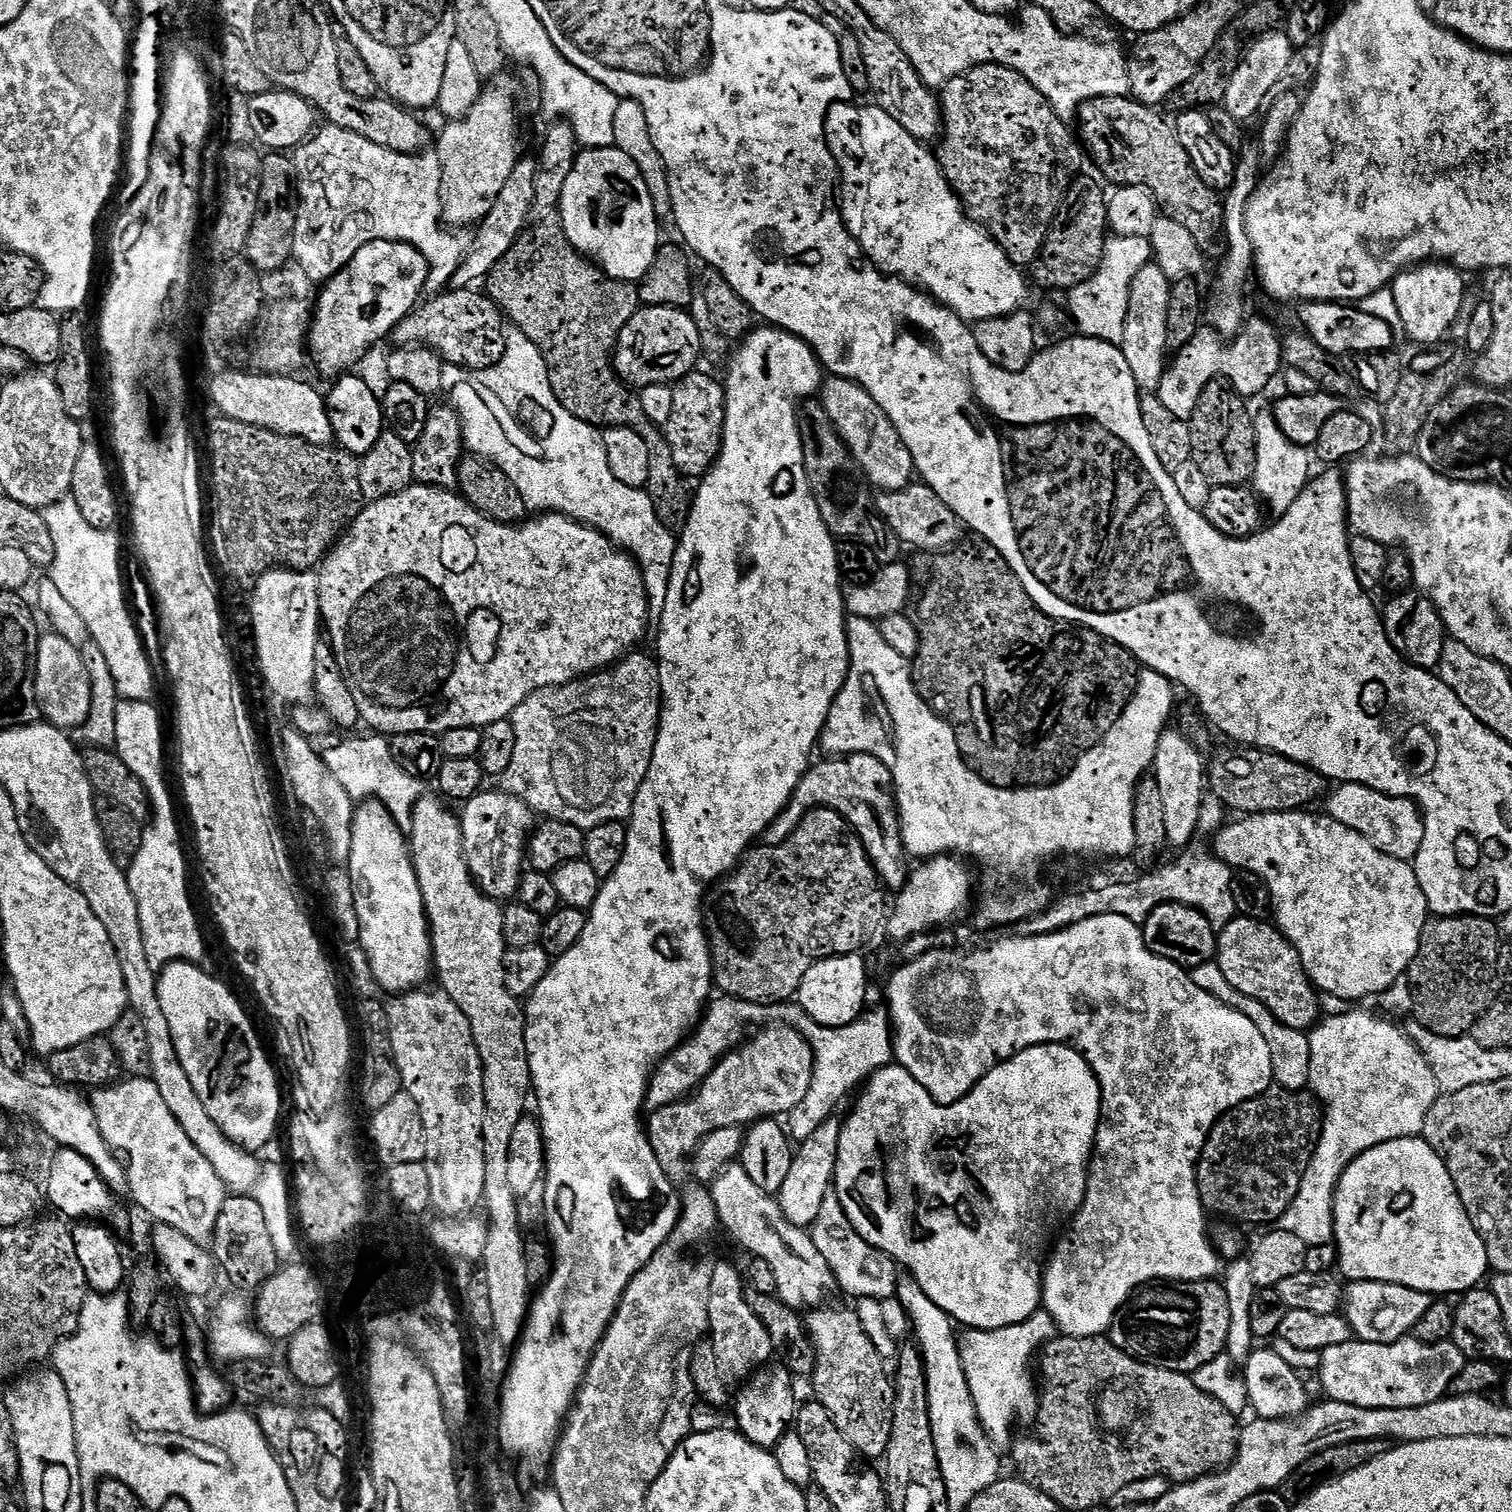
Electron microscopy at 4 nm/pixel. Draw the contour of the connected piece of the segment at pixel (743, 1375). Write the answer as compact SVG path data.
M716 1264L710 1278L710 1322L708 1331L714 1354L718 1354L718 1366L725 1377L732 1376L744 1382L760 1371L773 1359L774 1353L768 1329L746 1300L746 1280L732 1264Z

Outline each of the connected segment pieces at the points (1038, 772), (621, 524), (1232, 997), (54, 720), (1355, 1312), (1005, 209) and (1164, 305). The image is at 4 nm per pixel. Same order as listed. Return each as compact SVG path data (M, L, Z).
M979 538L965 539L959 546L943 553L932 572L932 581L920 600L920 645L916 659L911 661L912 681L916 683L918 694L934 709L937 716L954 730L958 750L964 756L969 768L995 788L1047 788L1057 780L1063 780L1072 767L1098 742L1094 742L1094 682L1098 682L1098 662L1108 662L1108 639L1094 630L1082 628L1079 624L1068 624L1046 615L1026 594L1026 586L1018 582L1018 574L1010 570L1006 558L998 554L990 542Z
M512 326L506 332L504 357L486 370L469 372L457 364L449 364L442 374L443 391L448 392L451 407L460 415L460 425L464 427L464 442L469 453L489 460L518 486L522 502L536 514L559 514L569 516L580 524L596 528L604 536L624 549L640 565L644 585L648 591L648 610L659 618L666 610L666 590L670 590L670 574L674 566L674 554L678 543L673 529L668 528L654 514L654 502L650 502L644 488L631 488L626 482L618 482L606 462L606 446L601 429L595 424L587 424L570 414L562 406L551 389L546 362L534 342L526 338L519 328Z
M1213 962L1193 968L1190 975L1194 986L1214 994L1214 998L1226 1002L1226 1006L1246 1014L1246 1018L1250 1018L1250 1022L1254 1022L1254 1026L1258 1026L1258 1030L1262 1030L1262 1038L1266 1038L1266 1046L1270 1046L1272 1079L1275 1087L1285 1088L1291 1092L1302 1092L1308 1088L1310 1082L1310 1042L1307 1031L1291 1028L1278 1022L1278 1018L1274 1018L1274 1014L1270 1014L1270 1010L1266 1010L1266 1006L1262 1006L1262 1002L1258 1002L1258 998L1250 998L1246 994L1242 994L1242 990L1234 990L1234 986L1230 986L1230 982L1226 982L1226 974L1222 974L1219 963Z
M55 634L41 635L36 659L36 697L40 703L43 719L61 730L75 730L87 723L91 714L92 694L91 680L80 657L81 649L75 644L66 642L66 638Z
M1358 1280L1346 1288L1346 1319L1355 1339L1371 1344L1393 1344L1411 1333L1418 1318L1430 1310L1433 1302L1433 1297L1422 1290L1410 1290L1390 1282Z
M980 64L969 72L961 72L944 85L938 99L944 114L938 147L940 169L959 196L964 212L991 234L994 242L998 242L1001 250L1017 266L1035 265L1060 203L1072 181L1081 175L1081 141L1032 83L1013 68L1001 64Z
M1150 263L1138 270L1137 277L1131 282L1130 303L1127 307L1126 331L1121 348L1126 354L1134 380L1144 392L1159 389L1164 377L1168 356L1166 342L1166 313L1169 309L1169 294L1172 282L1162 273L1156 263Z

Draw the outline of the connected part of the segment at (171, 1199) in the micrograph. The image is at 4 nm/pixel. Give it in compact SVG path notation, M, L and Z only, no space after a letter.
M124 1078L111 1086L95 1089L91 1093L90 1103L98 1130L102 1130L102 1138L126 1165L126 1188L132 1191L137 1206L146 1215L153 1216L156 1224L174 1226L174 1230L186 1234L186 1238L211 1241L218 1214L222 1214L222 1206L230 1190L222 1182L218 1170L210 1166L202 1150L198 1150L198 1146L190 1140L190 1134L186 1134L178 1118L170 1114L170 1106L166 1106L161 1091L151 1078Z

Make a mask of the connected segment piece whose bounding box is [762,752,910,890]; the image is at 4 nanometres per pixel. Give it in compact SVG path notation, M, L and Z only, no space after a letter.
M865 752L843 758L824 759L828 760L822 761L821 764L813 763L804 773L782 814L778 814L774 823L764 831L763 843L781 844L813 808L832 808L842 814L842 818L846 818L849 826L860 835L868 857L880 876L880 883L885 889L900 890L910 875L910 857L904 849L900 810L896 806L890 770L881 760Z

